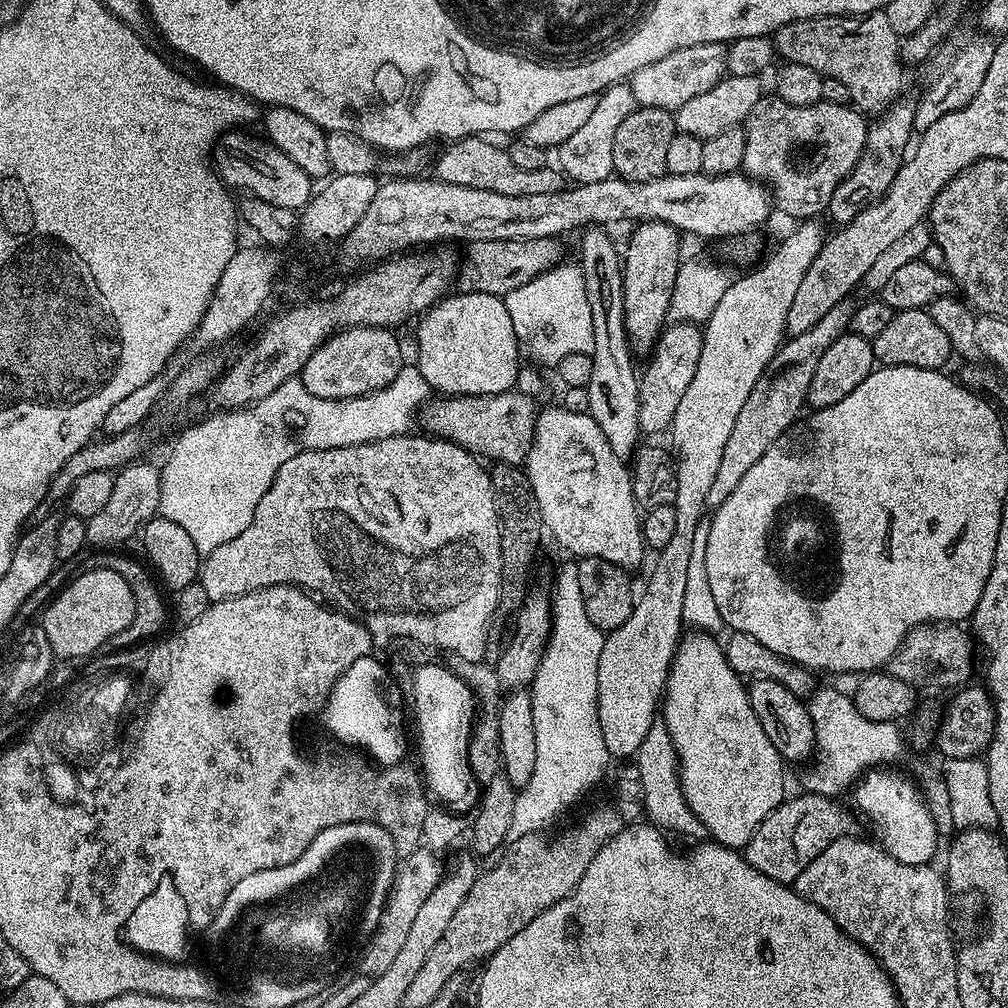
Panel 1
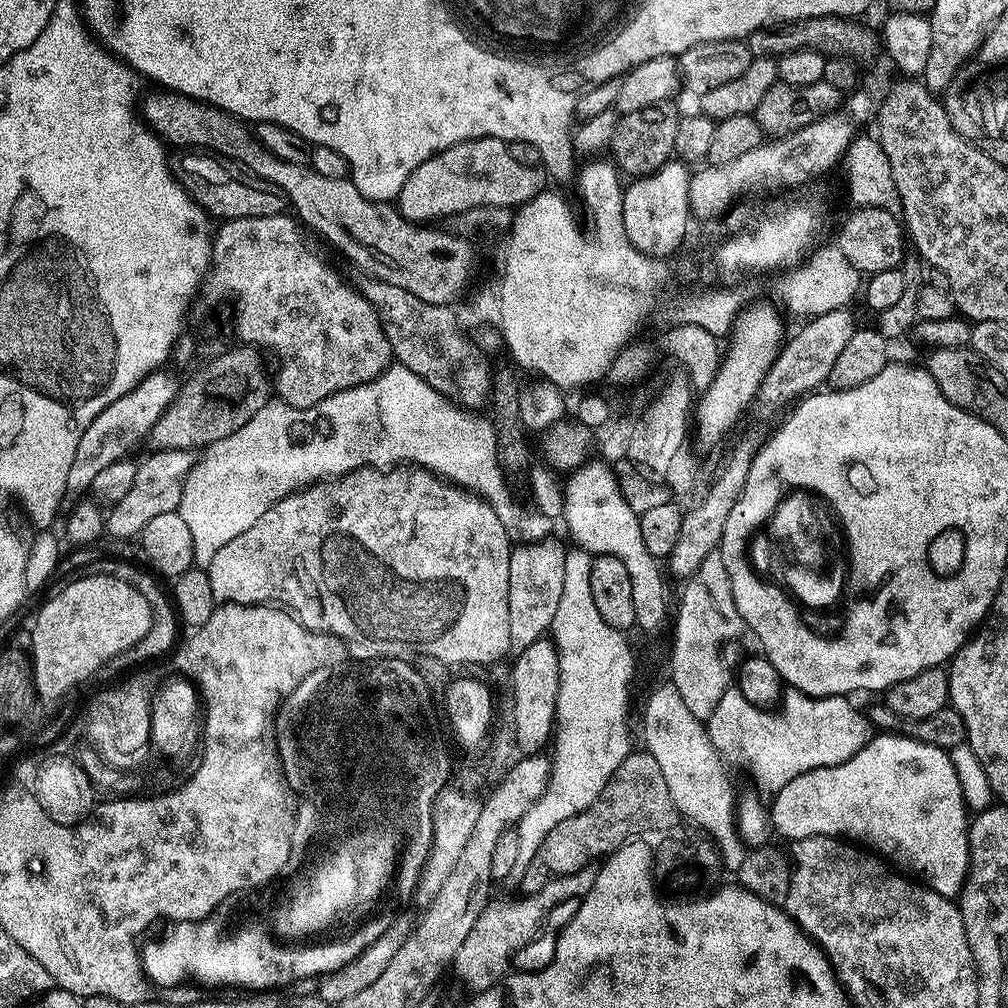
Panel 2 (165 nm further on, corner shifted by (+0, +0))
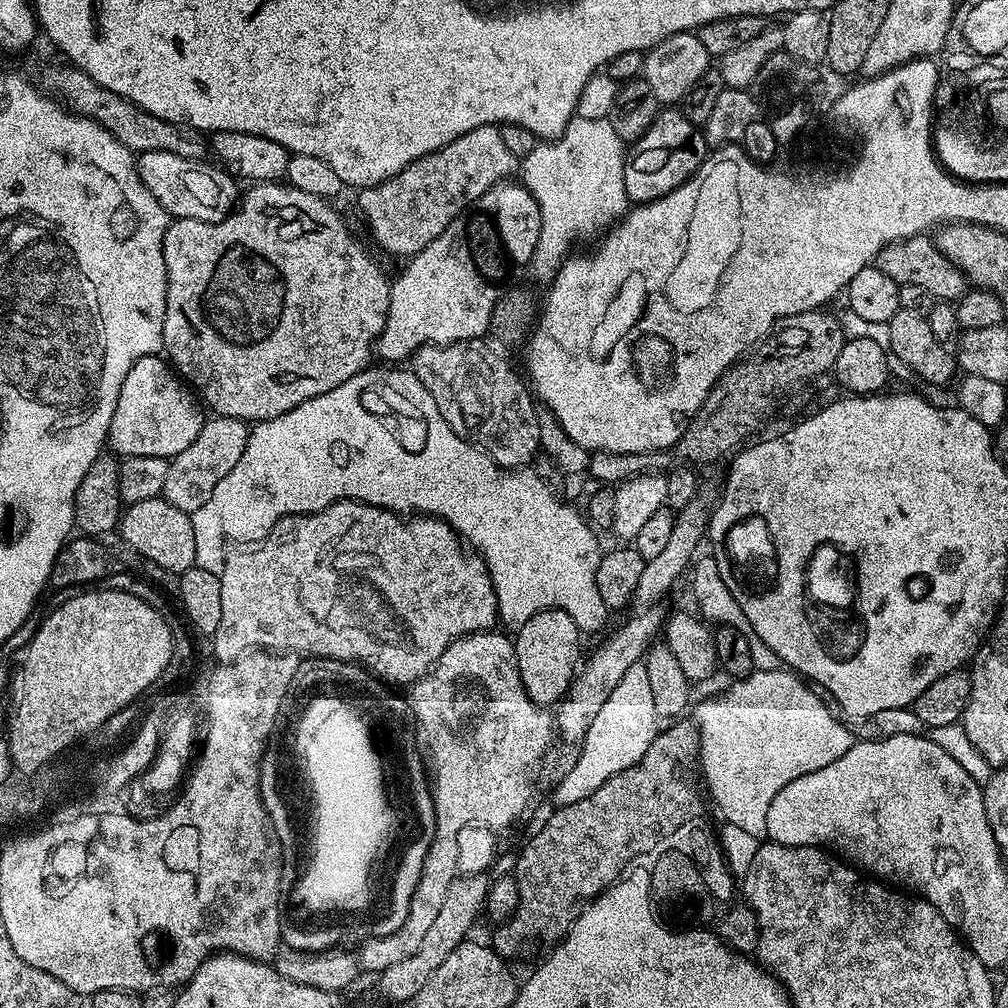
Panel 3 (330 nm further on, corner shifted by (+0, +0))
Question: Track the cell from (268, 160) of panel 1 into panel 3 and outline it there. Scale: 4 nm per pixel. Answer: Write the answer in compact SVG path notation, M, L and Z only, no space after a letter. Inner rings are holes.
M142 152L136 161L136 173L140 175L140 181L146 186L146 190L150 190L154 198L158 198L158 206L162 206L169 217L213 224L224 220L237 207L237 181L233 173L215 163L208 163L204 160L182 158L169 152Z

